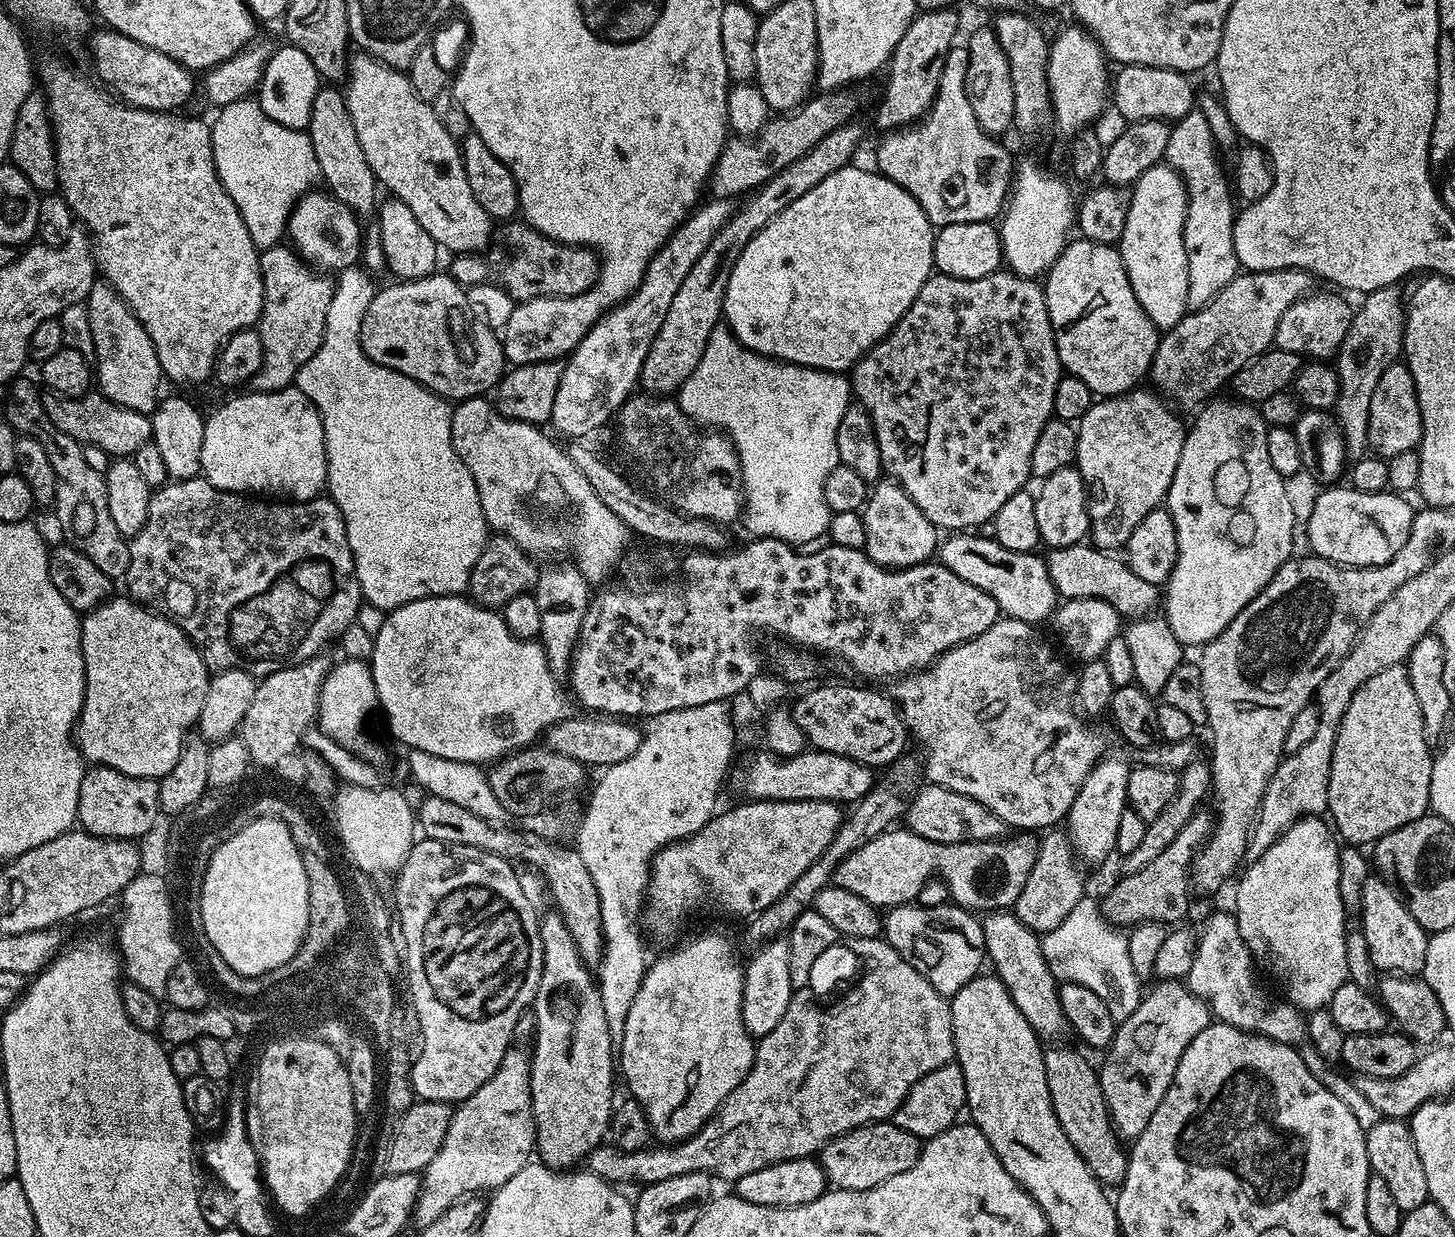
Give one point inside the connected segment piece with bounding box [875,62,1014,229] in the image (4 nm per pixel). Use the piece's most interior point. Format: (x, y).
(957, 172)

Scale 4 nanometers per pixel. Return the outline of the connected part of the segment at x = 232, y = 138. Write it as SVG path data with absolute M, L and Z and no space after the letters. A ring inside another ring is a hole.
M252 98L230 102L219 112L216 124L211 125L218 178L226 194L234 198L234 206L238 206L238 214L242 214L242 222L246 222L257 248L263 250L281 243L288 231L293 204L322 180L312 139L307 131L274 122Z

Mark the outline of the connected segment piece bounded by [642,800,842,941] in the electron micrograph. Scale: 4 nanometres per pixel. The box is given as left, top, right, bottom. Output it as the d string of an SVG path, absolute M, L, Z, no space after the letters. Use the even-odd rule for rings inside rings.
M753 800L743 803L729 812L721 811L702 830L686 840L667 844L653 856L642 913L642 928L649 937L675 941L688 916L688 908L700 908L708 899L712 899L714 907L732 916L748 918L766 910L775 900L782 898L782 894L786 894L786 890L790 890L790 886L794 886L794 882L798 882L798 878L802 878L808 867L828 849L842 823L841 805L821 800Z

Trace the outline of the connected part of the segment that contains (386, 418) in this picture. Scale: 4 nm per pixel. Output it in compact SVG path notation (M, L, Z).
M353 266L339 269L334 280L332 297L330 298L330 311L326 313L326 330L322 334L322 346L298 370L294 384L306 398L320 411L322 418L322 430L326 442L326 458L328 459L328 483L327 495L338 506L338 510L344 519L346 526L346 538L350 542L350 554L354 558L356 577L360 583L360 595L367 603L378 606L385 614L393 612L396 608L406 606L406 602L418 602L418 598L430 598L431 596L458 596L468 591L470 574L482 554L482 550L488 545L490 529L486 518L482 514L482 502L478 502L478 486L474 486L474 478L470 470L466 470L466 462L458 458L458 454L452 445L450 438L450 422L452 421L453 405L447 399L425 388L406 375L387 369L386 366L376 365L368 360L363 352L362 342L359 340L359 330L362 328L362 318L374 301L378 284L372 280L373 273L363 266Z

